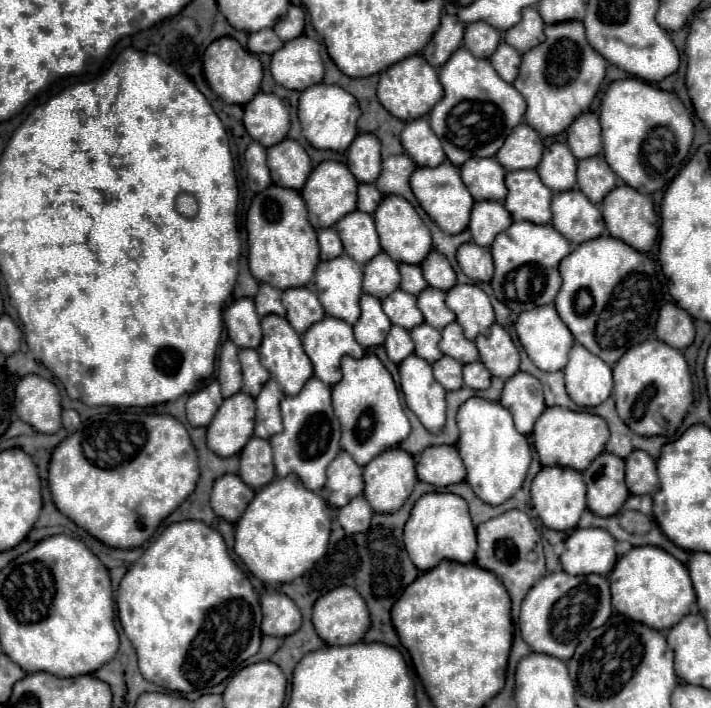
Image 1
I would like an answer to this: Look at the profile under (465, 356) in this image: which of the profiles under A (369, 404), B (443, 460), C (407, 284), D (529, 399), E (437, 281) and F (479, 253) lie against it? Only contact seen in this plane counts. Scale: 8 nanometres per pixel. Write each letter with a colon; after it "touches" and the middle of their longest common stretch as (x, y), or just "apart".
A: apart
B: apart
C: apart
D: apart
E: apart
F: apart

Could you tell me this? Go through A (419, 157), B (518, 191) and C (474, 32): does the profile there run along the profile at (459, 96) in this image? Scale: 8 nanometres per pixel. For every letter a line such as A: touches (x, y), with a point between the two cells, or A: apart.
A: touches (437, 137)
B: apart
C: touches (472, 53)

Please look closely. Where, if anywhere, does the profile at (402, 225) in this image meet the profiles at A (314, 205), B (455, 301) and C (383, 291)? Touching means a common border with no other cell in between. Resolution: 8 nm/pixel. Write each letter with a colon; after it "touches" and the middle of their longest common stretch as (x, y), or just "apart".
A: apart
B: apart
C: touches (390, 256)

